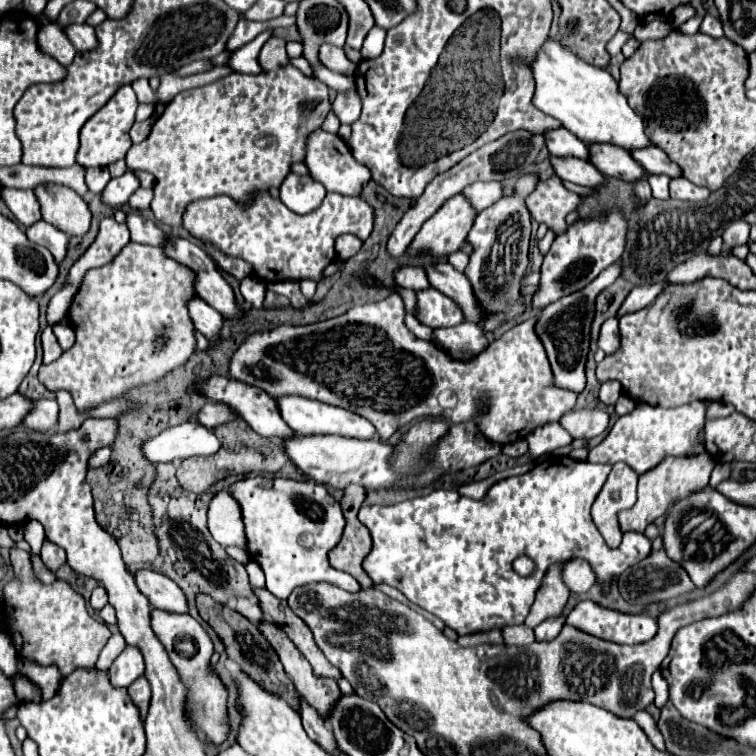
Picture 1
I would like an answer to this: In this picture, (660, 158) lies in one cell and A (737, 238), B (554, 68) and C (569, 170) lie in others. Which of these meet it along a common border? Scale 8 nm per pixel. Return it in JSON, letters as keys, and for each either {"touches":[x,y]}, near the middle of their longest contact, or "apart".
{"A":"apart","B":{"touches":[641,147]},"C":"apart"}

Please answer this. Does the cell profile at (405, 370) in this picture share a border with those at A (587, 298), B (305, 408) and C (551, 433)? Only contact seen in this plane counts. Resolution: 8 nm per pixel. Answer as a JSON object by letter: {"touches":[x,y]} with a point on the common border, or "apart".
{"A":{"touches":[549,362]},"B":{"touches":[336,406]},"C":{"touches":[538,427]}}

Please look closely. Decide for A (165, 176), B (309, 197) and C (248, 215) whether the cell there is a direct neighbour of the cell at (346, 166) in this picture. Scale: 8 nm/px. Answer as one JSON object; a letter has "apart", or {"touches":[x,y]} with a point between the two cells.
{"A":{"touches":[306,143]},"B":{"touches":[319,183]},"C":{"touches":[344,194]}}

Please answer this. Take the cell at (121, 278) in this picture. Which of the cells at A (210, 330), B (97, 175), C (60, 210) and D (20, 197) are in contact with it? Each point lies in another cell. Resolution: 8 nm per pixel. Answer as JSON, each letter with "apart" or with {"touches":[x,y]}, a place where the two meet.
{"A":{"touches":[188,312]},"B":"apart","C":"apart","D":"apart"}

